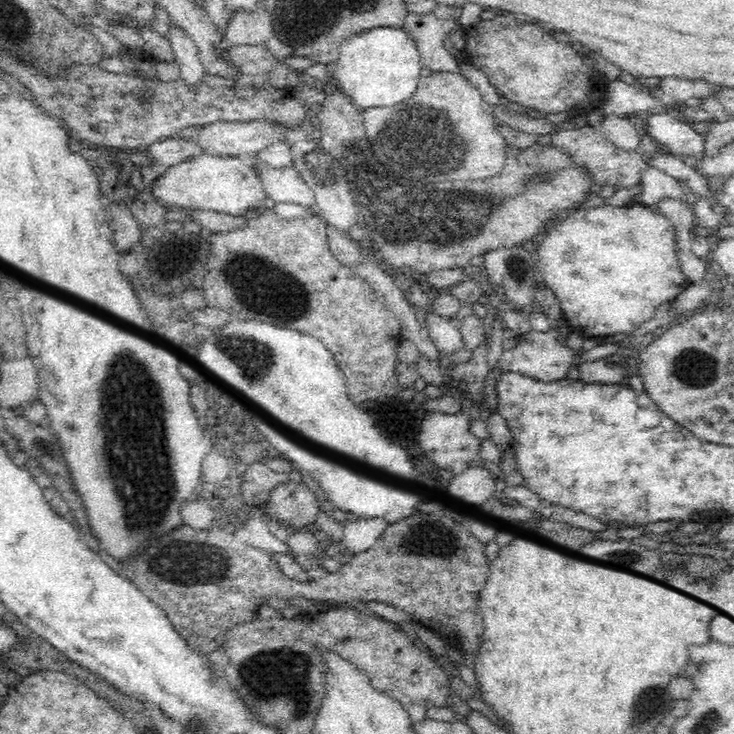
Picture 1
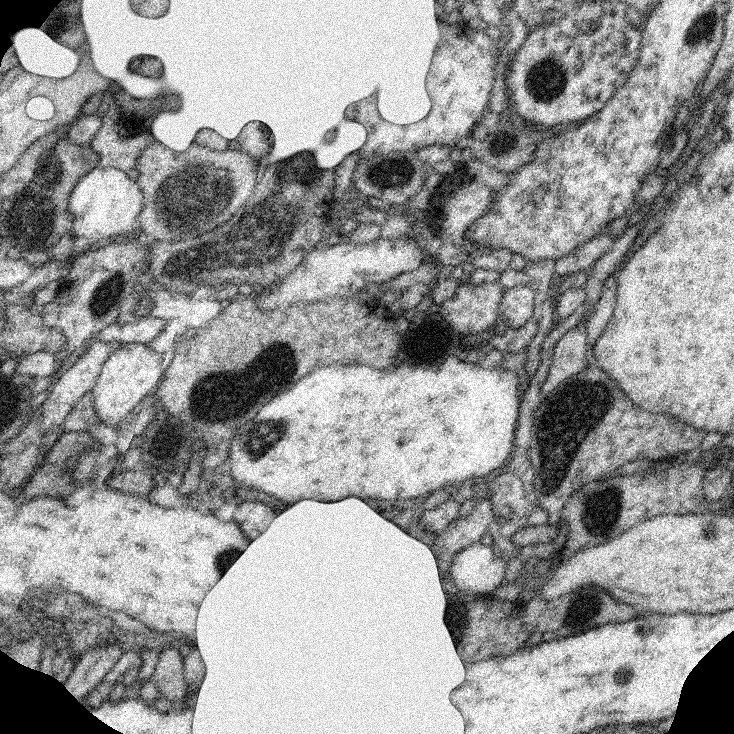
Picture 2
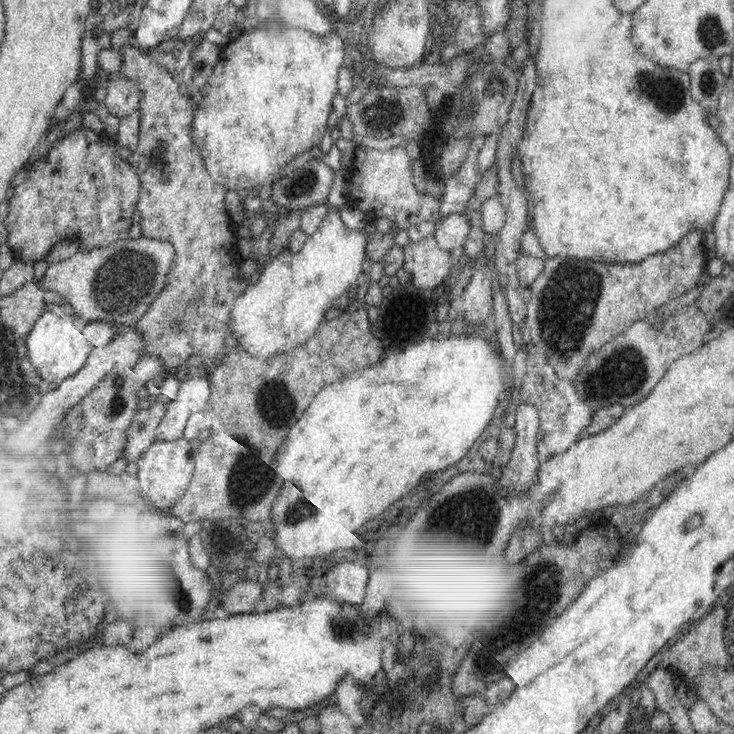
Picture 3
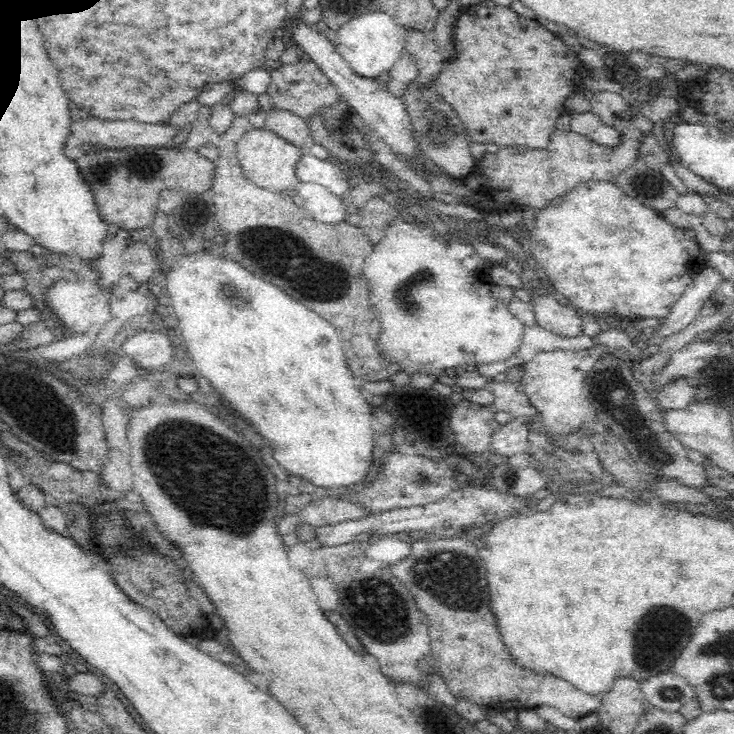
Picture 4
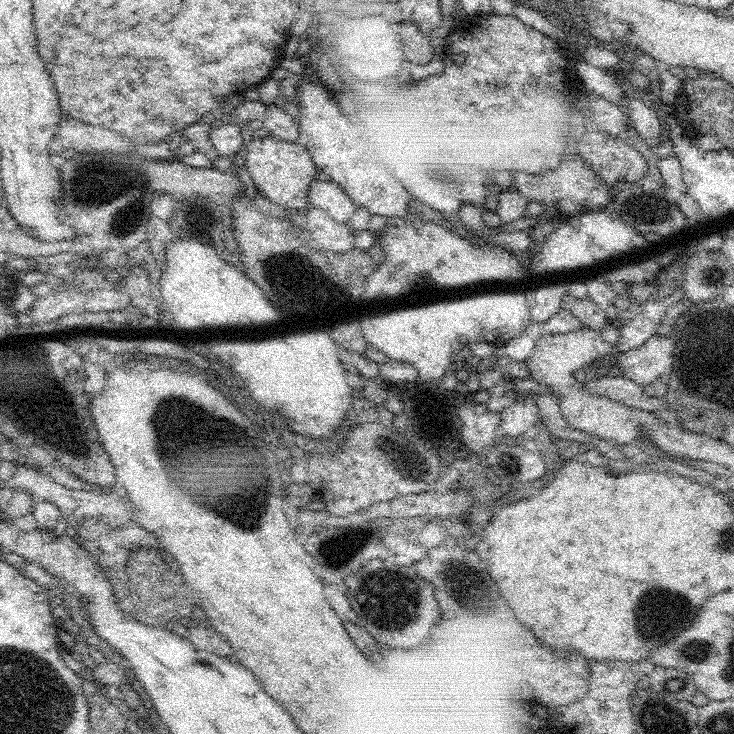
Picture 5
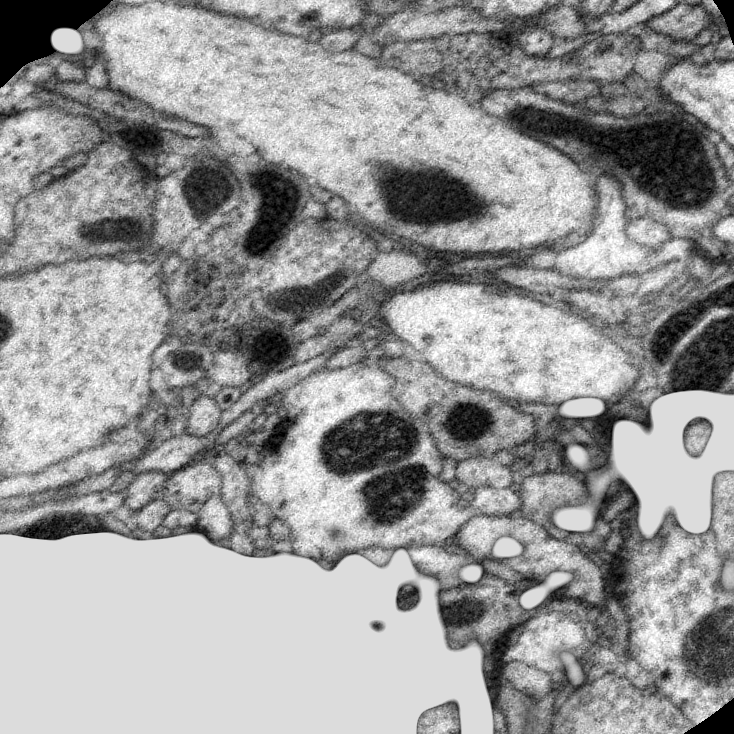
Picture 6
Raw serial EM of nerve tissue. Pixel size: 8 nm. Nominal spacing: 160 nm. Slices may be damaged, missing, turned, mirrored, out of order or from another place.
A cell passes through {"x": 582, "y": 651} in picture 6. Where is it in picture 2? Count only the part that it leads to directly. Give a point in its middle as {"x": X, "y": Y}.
{"x": 105, "y": 203}

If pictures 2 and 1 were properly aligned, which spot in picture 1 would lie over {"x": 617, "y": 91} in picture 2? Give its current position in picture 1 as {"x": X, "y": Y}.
{"x": 721, "y": 436}

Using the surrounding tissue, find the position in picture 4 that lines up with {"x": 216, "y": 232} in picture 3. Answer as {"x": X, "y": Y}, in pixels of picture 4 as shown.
{"x": 487, "y": 215}

